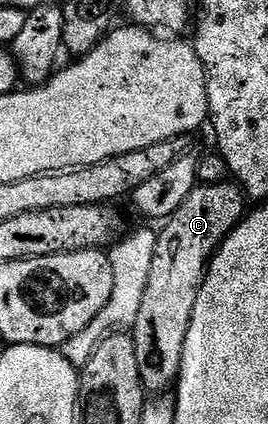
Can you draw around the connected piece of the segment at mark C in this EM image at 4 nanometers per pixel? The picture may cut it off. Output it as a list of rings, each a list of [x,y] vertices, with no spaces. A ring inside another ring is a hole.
[[[236,182],[203,183],[194,186],[193,191],[187,193],[187,201],[183,201],[183,205],[179,205],[179,209],[175,209],[175,213],[171,213],[171,217],[160,224],[155,241],[155,258],[151,260],[151,273],[147,277],[147,290],[143,292],[139,317],[135,317],[131,328],[135,361],[139,363],[139,377],[146,392],[161,393],[168,388],[165,386],[176,384],[177,377],[181,374],[183,345],[187,341],[187,329],[191,325],[191,313],[195,309],[195,297],[199,297],[199,289],[205,280],[205,270],[209,268],[209,260],[222,241],[245,218],[245,203],[247,204],[247,196]]]

